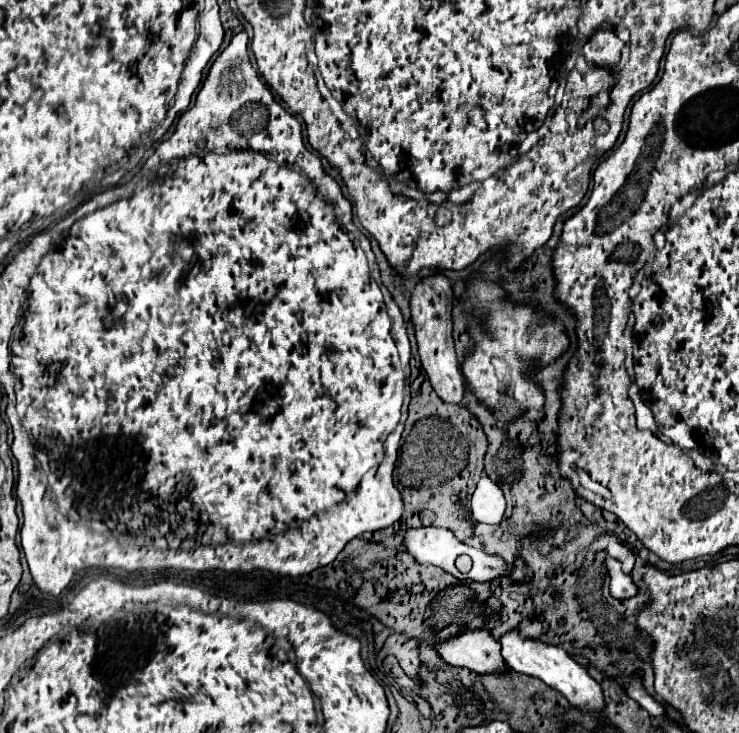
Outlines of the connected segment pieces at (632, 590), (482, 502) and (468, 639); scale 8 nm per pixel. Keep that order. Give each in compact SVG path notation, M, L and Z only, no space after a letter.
M607 557L605 559L605 567L607 567L609 579L611 579L613 597L617 597L617 599L629 599L629 597L633 597L637 593L637 587L633 585L631 577L621 571L621 563L617 559Z
M481 475L477 489L471 497L471 511L479 523L497 525L505 513L505 497L499 491L499 485L493 483L487 475Z
M475 629L475 631L465 631L457 637L451 637L443 643L437 645L437 653L455 667L467 667L479 675L503 675L503 671L511 671L503 663L503 655L499 655L499 643L489 635L485 629Z

